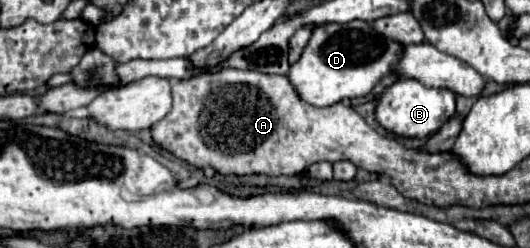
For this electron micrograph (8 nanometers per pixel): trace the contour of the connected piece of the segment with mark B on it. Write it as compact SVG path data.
M400 78L396 80L392 86L386 86L378 106L376 106L376 122L396 134L396 136L404 136L404 138L426 138L436 134L444 122L448 122L454 114L456 108L456 94L452 90L442 90L442 88L428 88L418 80L408 80L408 78Z

